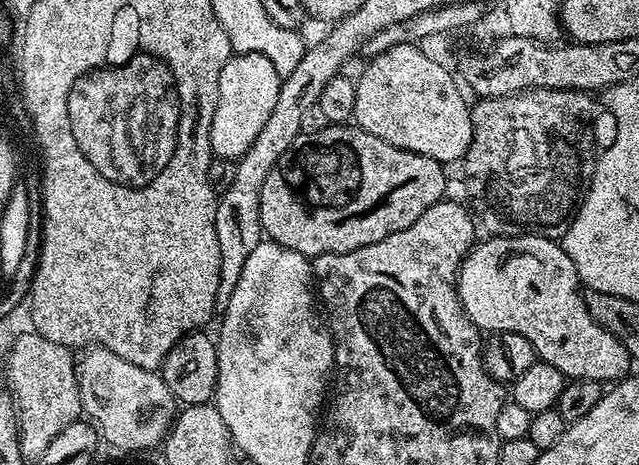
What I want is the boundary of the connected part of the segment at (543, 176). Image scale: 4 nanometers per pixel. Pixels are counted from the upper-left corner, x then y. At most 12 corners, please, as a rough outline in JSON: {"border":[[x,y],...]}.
{"border":[[479,98],[464,160],[491,236],[561,240],[590,188],[594,103]]}

